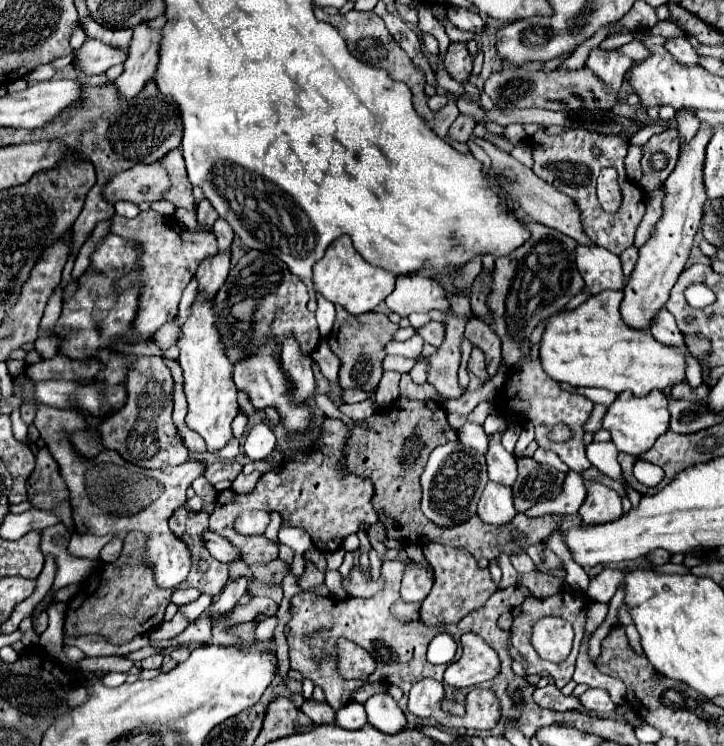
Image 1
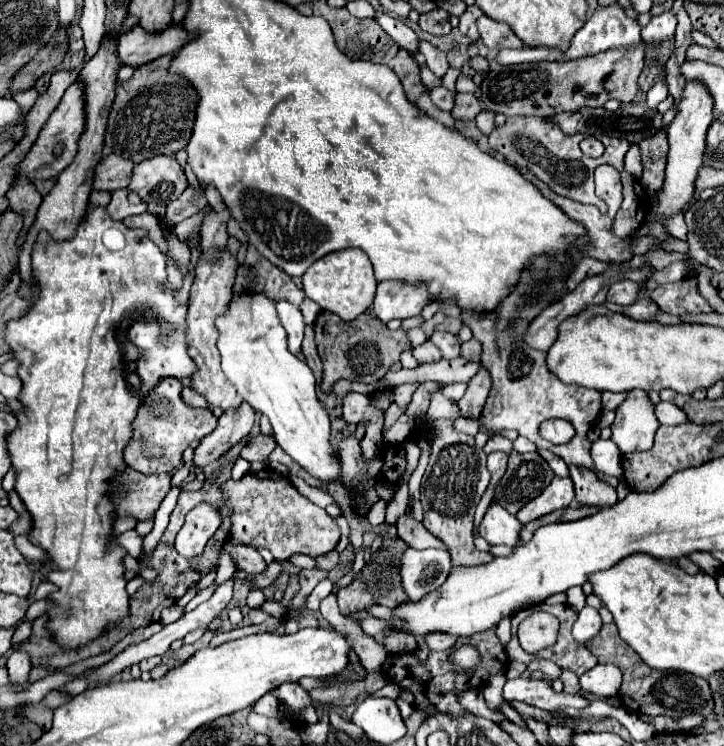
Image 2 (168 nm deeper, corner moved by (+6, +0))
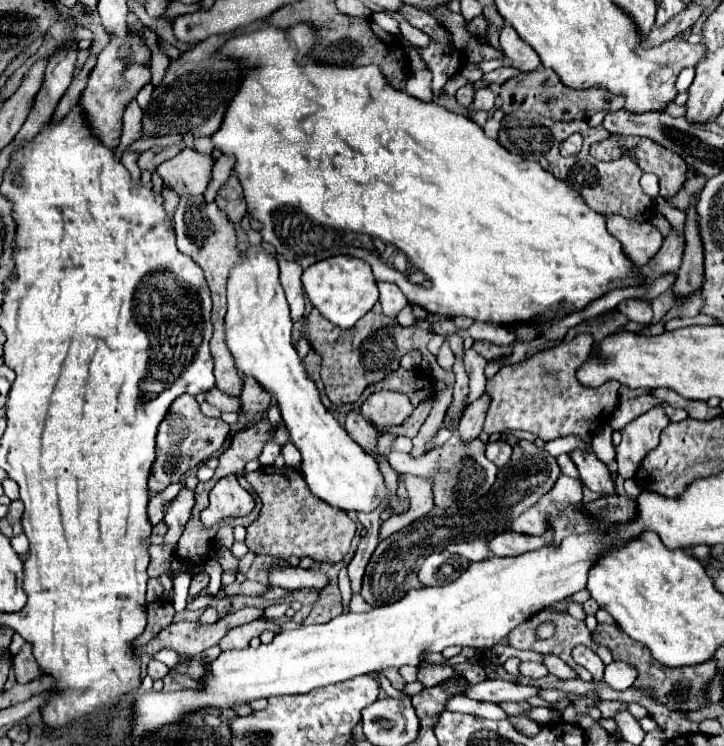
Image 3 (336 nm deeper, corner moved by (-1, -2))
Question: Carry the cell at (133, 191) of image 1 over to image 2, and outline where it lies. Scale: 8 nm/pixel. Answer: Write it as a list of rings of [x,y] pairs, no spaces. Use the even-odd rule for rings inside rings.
[[[153,156],[135,166],[127,192],[135,192],[147,204],[169,204],[187,186],[175,156]]]

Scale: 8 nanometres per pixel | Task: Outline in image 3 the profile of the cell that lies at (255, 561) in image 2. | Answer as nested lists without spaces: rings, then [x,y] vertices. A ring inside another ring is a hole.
[[[272,566],[270,568],[270,584],[272,586],[282,586],[286,590],[300,590],[300,588],[316,588],[322,590],[324,586],[330,584],[328,574],[316,570],[316,568],[290,568],[290,566]]]

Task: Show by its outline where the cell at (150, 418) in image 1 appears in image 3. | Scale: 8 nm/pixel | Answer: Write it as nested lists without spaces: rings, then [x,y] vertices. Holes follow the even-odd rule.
[[[182,394],[180,398],[174,400],[170,406],[170,412],[162,420],[156,436],[156,462],[152,466],[150,474],[150,490],[152,492],[162,492],[174,482],[182,482],[182,478],[200,462],[210,458],[220,446],[224,444],[226,436],[230,432],[230,426],[224,420],[216,418],[206,418],[200,412],[198,402],[190,394]]]

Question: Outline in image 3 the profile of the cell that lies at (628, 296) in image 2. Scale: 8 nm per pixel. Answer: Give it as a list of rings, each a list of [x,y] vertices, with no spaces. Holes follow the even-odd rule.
[[[622,300],[618,306],[616,306],[622,314],[626,314],[632,322],[638,322],[638,324],[652,324],[652,308],[650,308],[650,302],[646,300]]]

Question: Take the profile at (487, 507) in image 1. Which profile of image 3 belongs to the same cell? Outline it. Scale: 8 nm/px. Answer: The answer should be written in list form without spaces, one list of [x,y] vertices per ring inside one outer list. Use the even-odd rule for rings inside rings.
[[[502,532],[498,536],[494,536],[490,540],[490,550],[500,556],[518,556],[518,554],[526,554],[530,550],[538,550],[542,546],[546,546],[546,536],[526,536],[526,534],[518,534],[518,532]]]

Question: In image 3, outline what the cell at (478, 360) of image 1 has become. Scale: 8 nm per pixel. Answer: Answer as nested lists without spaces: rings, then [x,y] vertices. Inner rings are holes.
[[[484,340],[474,342],[474,350],[478,354],[482,354],[486,360],[496,360],[496,358],[504,358],[504,356],[512,354],[512,346],[496,346],[496,344],[490,344]]]

